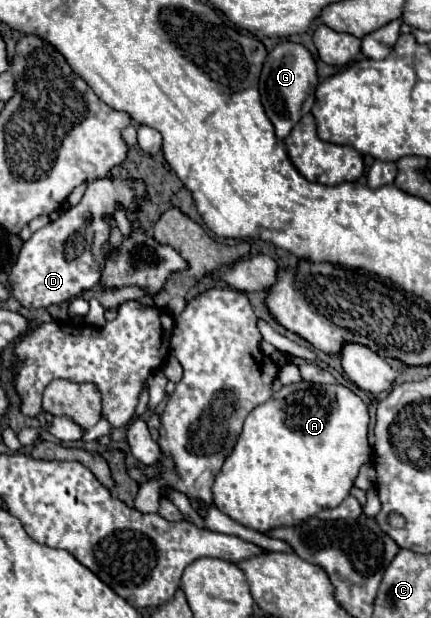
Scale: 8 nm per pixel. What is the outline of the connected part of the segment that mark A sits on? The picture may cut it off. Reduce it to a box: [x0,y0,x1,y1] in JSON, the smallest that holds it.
[213,380,371,532]

